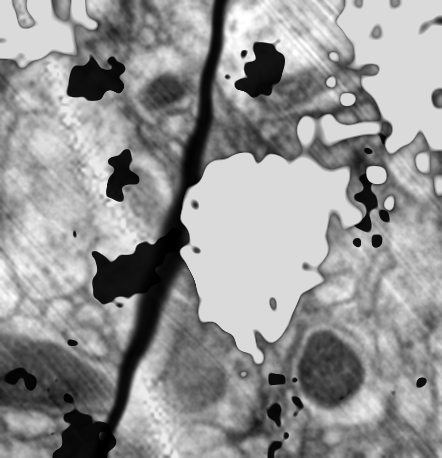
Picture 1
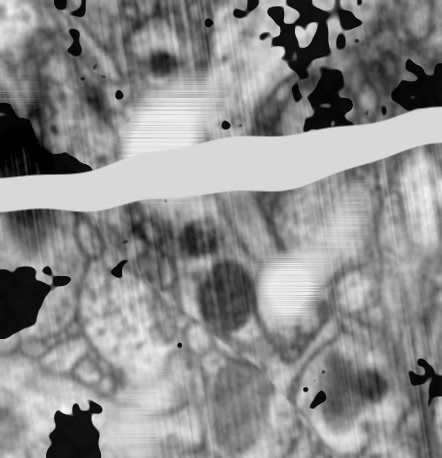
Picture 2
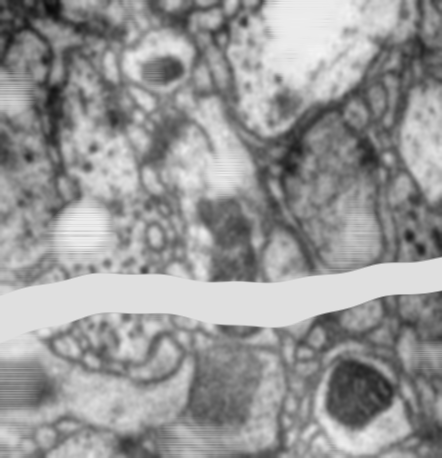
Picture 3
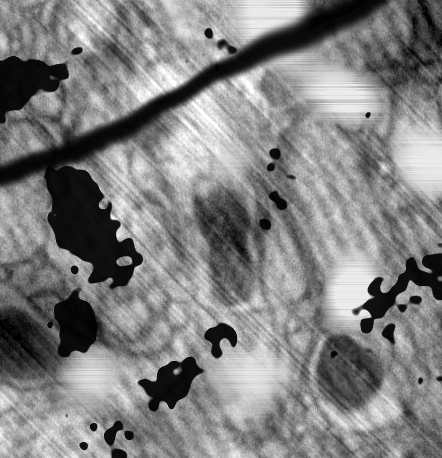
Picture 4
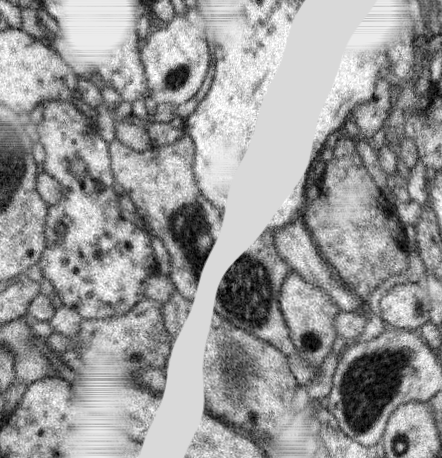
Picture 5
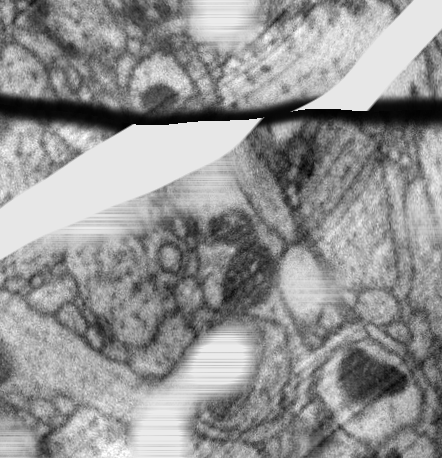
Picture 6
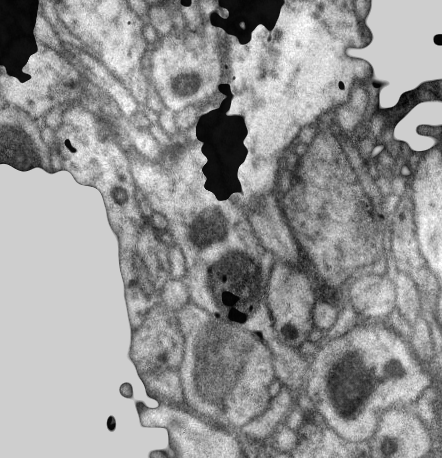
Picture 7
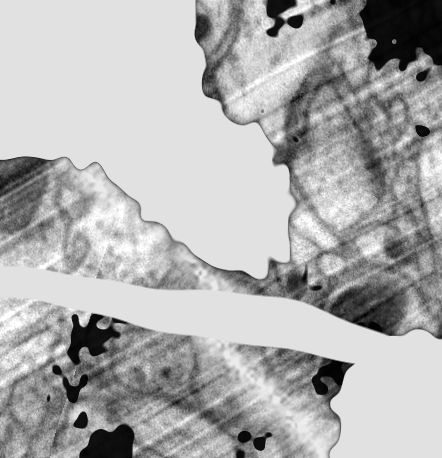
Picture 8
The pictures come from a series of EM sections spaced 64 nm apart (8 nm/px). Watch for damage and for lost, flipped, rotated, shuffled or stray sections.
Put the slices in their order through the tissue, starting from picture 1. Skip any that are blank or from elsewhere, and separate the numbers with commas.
1, 4, 3, 6, 2, 7, 5, 8

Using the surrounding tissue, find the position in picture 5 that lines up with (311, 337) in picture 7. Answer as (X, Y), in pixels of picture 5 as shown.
(332, 346)

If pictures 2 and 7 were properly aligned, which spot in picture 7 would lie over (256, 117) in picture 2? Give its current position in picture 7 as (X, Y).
(277, 159)

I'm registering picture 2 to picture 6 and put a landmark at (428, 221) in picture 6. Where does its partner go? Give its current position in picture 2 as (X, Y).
(400, 215)

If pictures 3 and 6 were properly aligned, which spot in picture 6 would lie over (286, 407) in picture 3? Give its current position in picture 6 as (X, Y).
(291, 380)

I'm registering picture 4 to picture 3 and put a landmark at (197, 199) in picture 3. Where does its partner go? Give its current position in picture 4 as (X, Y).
(189, 197)

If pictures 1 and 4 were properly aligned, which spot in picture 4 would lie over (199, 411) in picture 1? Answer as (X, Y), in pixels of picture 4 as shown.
(212, 412)

